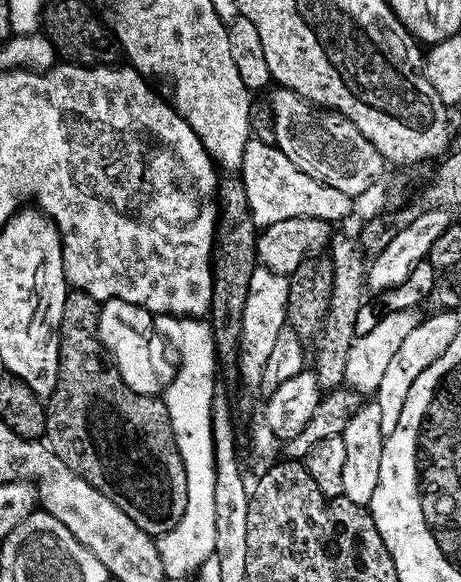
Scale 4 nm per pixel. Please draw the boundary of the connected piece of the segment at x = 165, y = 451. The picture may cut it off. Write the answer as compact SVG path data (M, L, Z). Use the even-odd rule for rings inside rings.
M72 288L60 322L60 363L54 392L46 400L46 445L53 450L86 484L98 488L102 496L114 500L138 528L159 536L170 532L186 512L186 468L174 440L170 416L163 397L134 392L122 380L118 368L109 359L96 336L96 316L101 303L86 292Z

